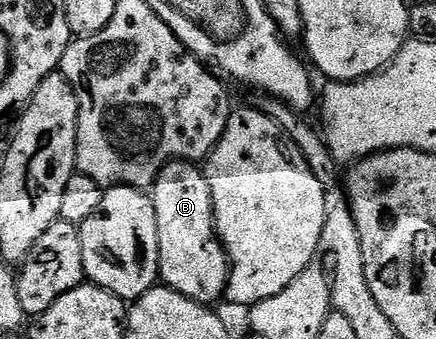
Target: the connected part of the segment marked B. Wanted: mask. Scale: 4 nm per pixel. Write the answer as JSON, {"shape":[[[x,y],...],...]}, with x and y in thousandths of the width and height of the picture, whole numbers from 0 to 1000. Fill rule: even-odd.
{"shape":[[[383,478],[358,537],[344,555],[344,581],[362,649],[362,755],[367,758],[365,829],[399,861],[436,885],[484,906],[486,891],[511,882],[523,829],[523,749],[495,696],[495,652],[486,622],[486,581],[475,510],[436,478]]]}

